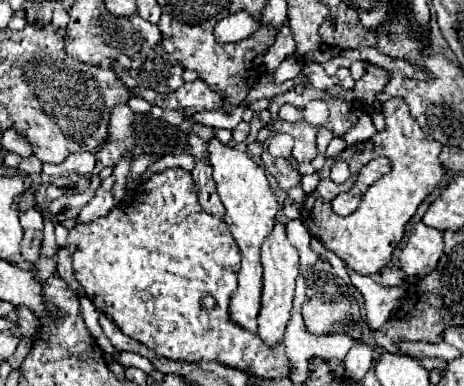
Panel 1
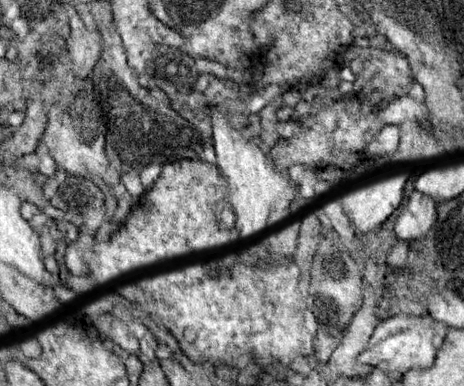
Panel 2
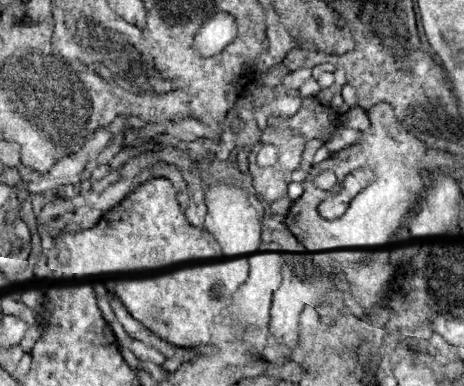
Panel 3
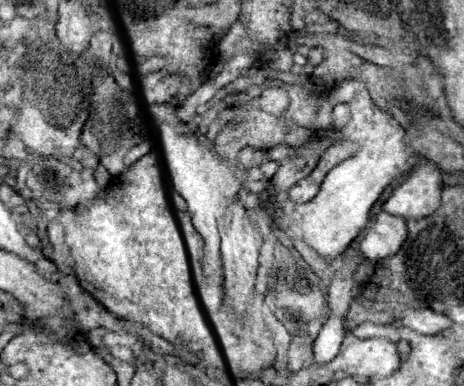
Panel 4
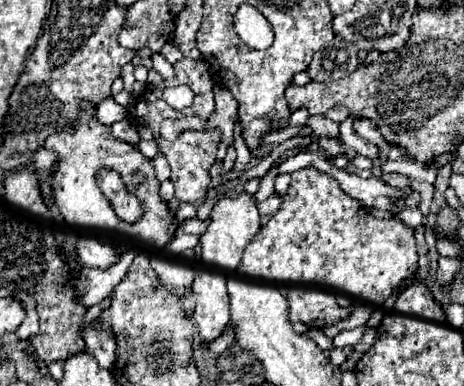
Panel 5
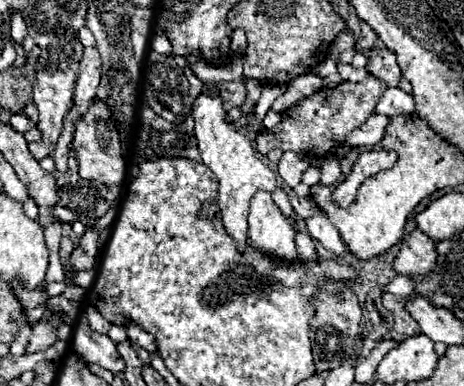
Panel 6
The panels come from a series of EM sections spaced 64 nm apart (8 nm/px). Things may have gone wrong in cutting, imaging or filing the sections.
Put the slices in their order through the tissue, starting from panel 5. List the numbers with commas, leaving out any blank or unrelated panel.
5, 3, 1, 4, 2, 6

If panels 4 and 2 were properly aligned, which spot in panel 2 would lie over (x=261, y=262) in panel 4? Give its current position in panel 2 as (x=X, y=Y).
(x=298, y=244)

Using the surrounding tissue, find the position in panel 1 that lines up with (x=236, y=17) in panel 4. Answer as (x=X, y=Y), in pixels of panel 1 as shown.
(x=279, y=29)

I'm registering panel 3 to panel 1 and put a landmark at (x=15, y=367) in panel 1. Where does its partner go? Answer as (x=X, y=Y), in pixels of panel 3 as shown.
(x=27, y=351)

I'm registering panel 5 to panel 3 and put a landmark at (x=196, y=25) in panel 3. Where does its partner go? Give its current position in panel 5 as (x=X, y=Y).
(x=269, y=17)

